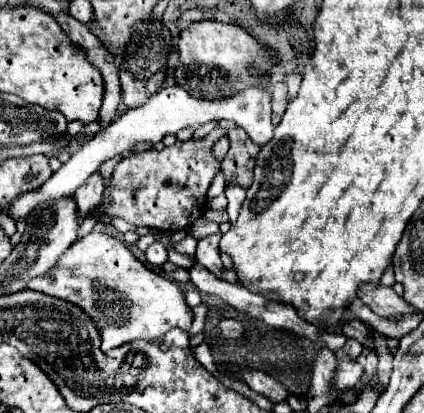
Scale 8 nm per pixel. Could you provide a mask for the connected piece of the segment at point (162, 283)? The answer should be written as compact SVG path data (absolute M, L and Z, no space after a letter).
M91 231L89 235L77 239L58 260L56 265L46 274L35 277L27 283L27 289L45 293L45 295L53 295L65 301L71 301L75 305L79 305L97 325L99 331L103 335L103 351L109 351L113 347L119 347L127 341L133 339L155 339L161 337L163 333L167 333L173 327L179 327L183 331L189 331L191 321L193 321L193 313L187 307L181 289L177 287L177 283L169 281L167 277L151 271L149 267L145 267L127 247L123 241L107 235L107 233L97 233Z

